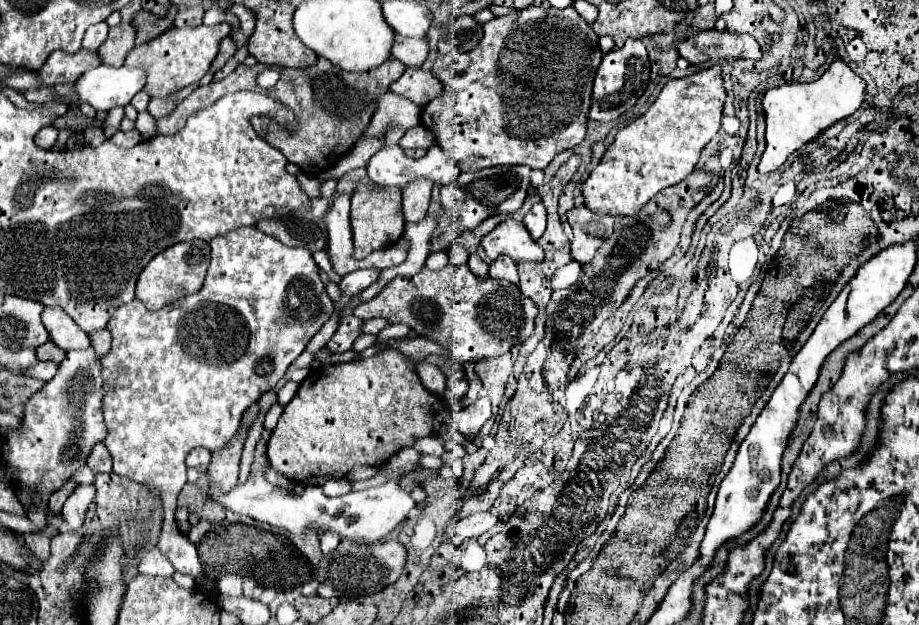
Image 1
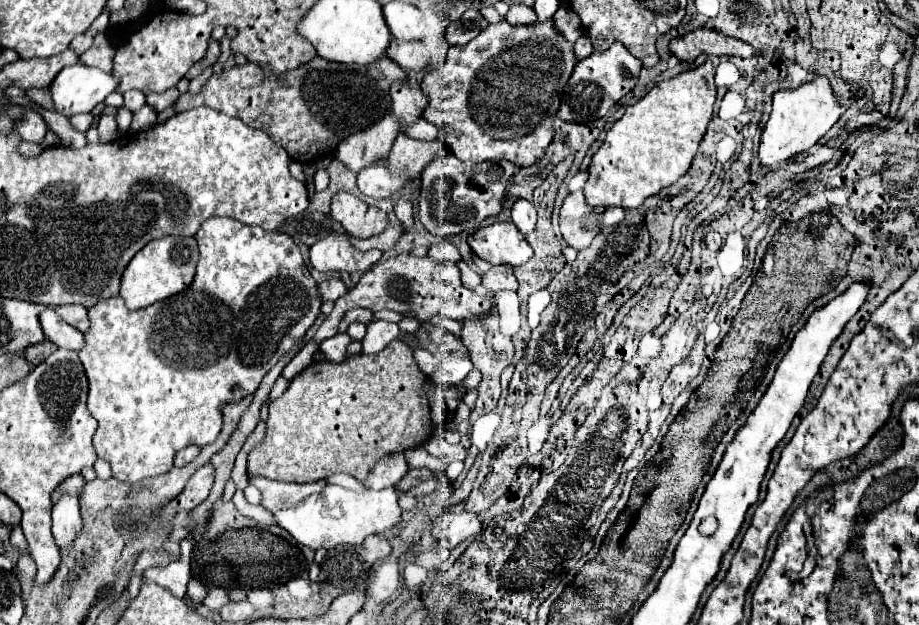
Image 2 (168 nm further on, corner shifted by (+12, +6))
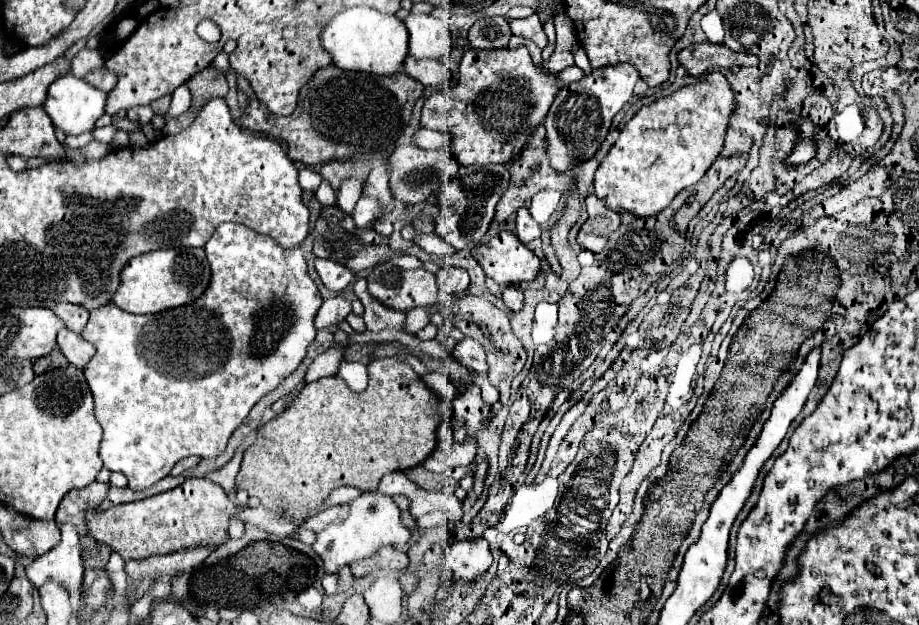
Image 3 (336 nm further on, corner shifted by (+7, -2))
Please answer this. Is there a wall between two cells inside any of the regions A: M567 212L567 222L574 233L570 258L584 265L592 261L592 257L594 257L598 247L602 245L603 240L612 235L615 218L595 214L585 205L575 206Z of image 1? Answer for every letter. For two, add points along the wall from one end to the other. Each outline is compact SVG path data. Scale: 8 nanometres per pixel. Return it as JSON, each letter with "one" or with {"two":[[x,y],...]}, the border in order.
{"A":"one"}

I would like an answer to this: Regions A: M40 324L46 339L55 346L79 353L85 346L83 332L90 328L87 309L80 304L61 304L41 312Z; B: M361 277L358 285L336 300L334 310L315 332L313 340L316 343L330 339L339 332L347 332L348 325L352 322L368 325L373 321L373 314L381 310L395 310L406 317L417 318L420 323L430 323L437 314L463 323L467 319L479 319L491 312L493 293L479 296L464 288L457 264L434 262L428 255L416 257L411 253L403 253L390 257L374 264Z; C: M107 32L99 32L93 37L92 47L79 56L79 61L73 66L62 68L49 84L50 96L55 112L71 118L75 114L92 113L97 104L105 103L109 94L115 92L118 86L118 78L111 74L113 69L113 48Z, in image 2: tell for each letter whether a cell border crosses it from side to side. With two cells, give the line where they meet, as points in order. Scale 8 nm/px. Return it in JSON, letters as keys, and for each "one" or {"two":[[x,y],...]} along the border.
{"A":{"two":[[53,307],[66,322],[82,333]]},"B":{"two":[[374,312],[366,307],[350,309],[339,321],[339,331]]},"C":{"two":[[79,60],[85,65],[95,66],[110,73]]}}

